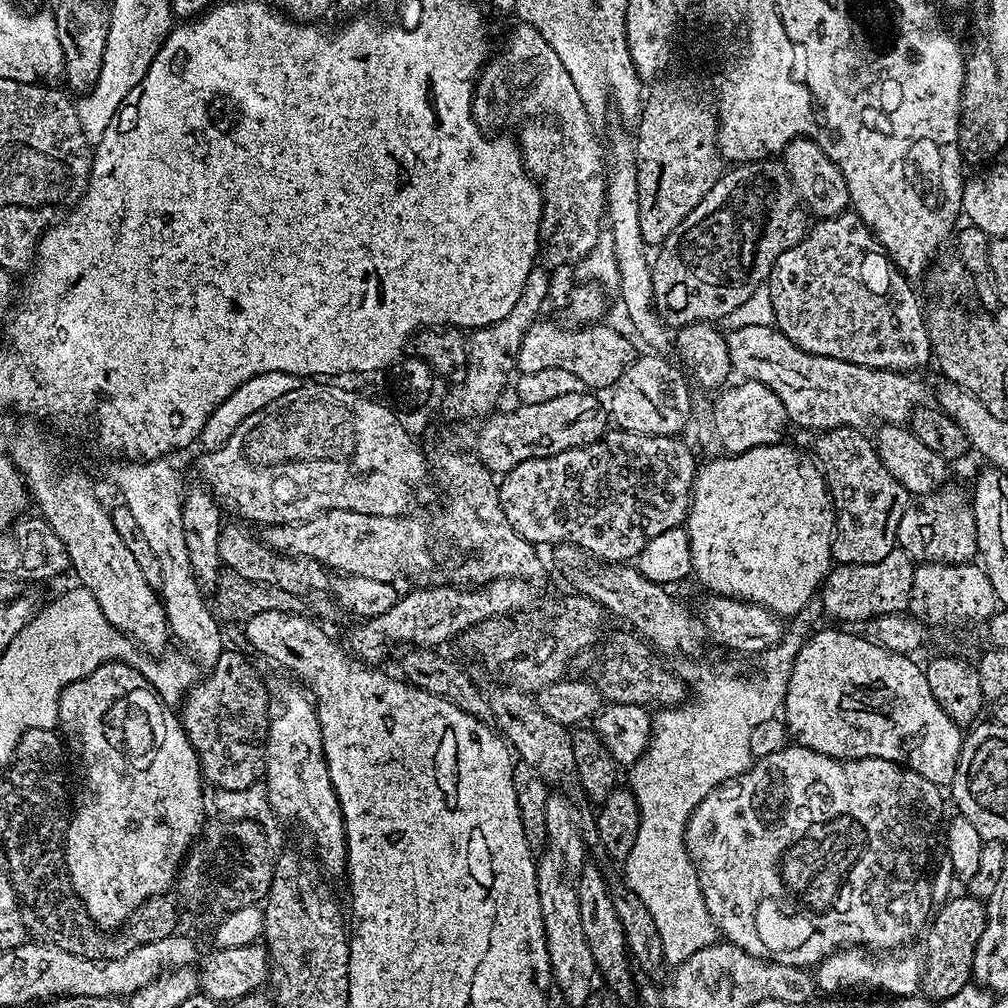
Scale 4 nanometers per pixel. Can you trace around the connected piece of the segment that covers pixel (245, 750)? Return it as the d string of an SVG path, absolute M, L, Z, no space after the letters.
M225 650L205 676L188 689L178 712L180 723L200 759L201 777L216 790L246 790L264 776L270 692L268 696L255 666L232 650Z

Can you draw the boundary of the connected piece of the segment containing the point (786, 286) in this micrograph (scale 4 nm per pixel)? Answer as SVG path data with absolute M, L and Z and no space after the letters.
M852 210L829 220L817 219L786 254L778 254L778 262L774 262L766 281L770 302L774 302L775 327L794 346L815 356L912 374L927 360L929 363L933 354L925 309L922 304L920 308L920 300L908 284L909 277L892 263L872 230Z

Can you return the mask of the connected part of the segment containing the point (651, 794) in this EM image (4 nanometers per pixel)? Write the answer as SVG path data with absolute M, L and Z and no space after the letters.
M809 605L797 616L791 617L779 642L762 653L764 673L761 676L731 676L728 672L711 672L700 664L692 664L688 669L683 669L682 675L692 697L682 704L659 709L651 717L652 735L648 748L628 772L630 774L626 784L636 796L637 806L640 808L640 825L637 841L634 842L634 848L627 860L623 861L622 868L627 888L642 900L646 910L650 912L650 918L654 918L654 926L664 947L664 959L669 965L680 964L690 958L690 954L709 948L718 940L718 929L706 910L696 865L692 863L684 845L684 831L688 819L702 802L702 798L706 798L706 794L710 794L727 780L741 776L754 763L750 750L752 731L762 726L762 722L777 719L790 682L794 658L798 658L798 650L802 650L805 640L813 631L812 624L816 624L817 620Z

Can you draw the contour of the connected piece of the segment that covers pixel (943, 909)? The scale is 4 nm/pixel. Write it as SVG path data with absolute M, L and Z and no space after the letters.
M967 894L955 896L943 901L935 911L934 919L926 928L928 941L922 951L924 973L920 987L927 999L937 1002L953 998L972 980L974 950L978 950L978 938L982 938L982 930L986 930L988 909L985 901L976 900Z

